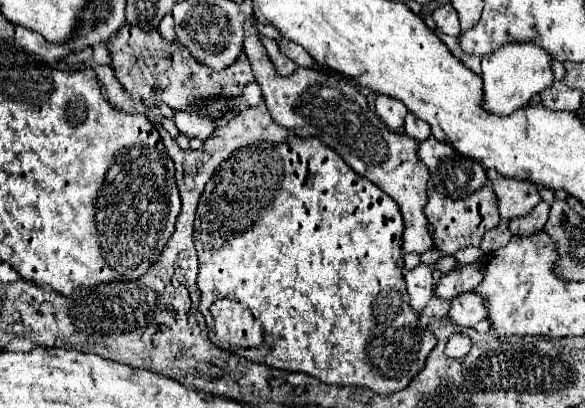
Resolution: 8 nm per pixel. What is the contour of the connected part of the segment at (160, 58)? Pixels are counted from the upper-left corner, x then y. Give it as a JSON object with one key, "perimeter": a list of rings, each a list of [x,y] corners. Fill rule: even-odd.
{"perimeter":[[[125,23],[117,31],[117,35],[107,41],[107,49],[111,53],[113,69],[119,83],[133,99],[139,97],[143,101],[149,99],[153,103],[165,103],[175,111],[191,111],[201,99],[209,99],[215,95],[239,97],[245,85],[255,81],[245,51],[231,67],[225,67],[223,71],[211,71],[197,59],[191,59],[179,39],[175,39],[175,43],[167,43],[157,29],[143,31],[141,27]]]}

